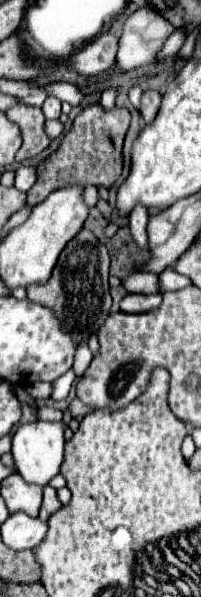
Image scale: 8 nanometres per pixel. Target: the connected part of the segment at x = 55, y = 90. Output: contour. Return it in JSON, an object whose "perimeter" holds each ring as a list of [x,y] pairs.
{"perimeter":[[[48,82],[48,84],[44,86],[44,90],[46,90],[50,96],[56,96],[56,98],[60,98],[60,100],[70,102],[72,106],[80,104],[80,100],[82,100],[82,94],[80,94],[78,86],[68,84],[68,82]]]}

